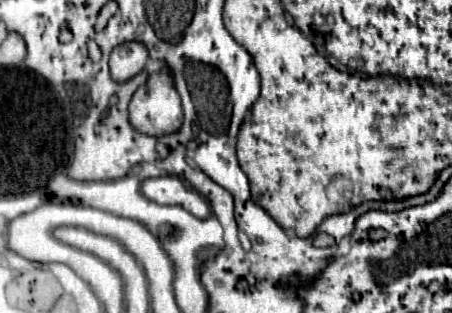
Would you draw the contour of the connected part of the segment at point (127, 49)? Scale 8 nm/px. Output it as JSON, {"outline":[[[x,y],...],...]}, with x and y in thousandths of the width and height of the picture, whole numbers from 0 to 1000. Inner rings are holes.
{"outline":[[[301,131],[261,144],[243,176],[243,240],[257,265],[274,265],[301,246],[310,227],[319,227],[323,195],[327,195],[327,163],[319,157],[319,144]]]}

